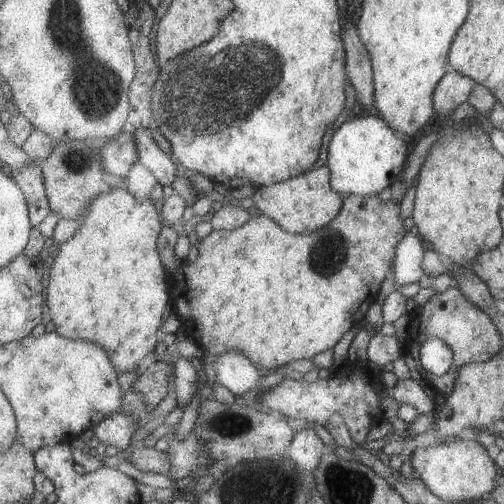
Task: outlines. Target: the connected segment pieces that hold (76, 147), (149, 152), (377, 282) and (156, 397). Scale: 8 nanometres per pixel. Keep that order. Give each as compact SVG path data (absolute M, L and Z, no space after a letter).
M81 139L56 144L50 157L42 164L44 184L53 213L60 214L63 219L83 219L98 196L114 189L100 157L101 151L101 148L87 146Z
M131 128L138 144L141 162L150 168L161 185L169 186L182 171L178 161L161 150L157 140L151 136L151 129Z
M347 195L344 197L344 205L342 211L329 223L326 227L320 228L312 233L290 233L284 229L278 222L275 222L270 216L261 213L259 216L253 215L242 227L235 230L213 230L203 240L198 243L198 257L191 264L183 264L176 255L175 245L177 237L175 230L171 228L171 224L165 224L162 234L158 238L159 258L161 264L167 271L169 276L171 302L173 302L177 312L182 320L181 325L188 337L195 340L198 346L209 355L222 355L229 351L238 351L246 356L253 364L263 373L269 370L277 370L280 367L289 369L289 364L295 360L313 359L318 354L332 349L347 330L351 330L358 322L362 323L369 312L369 308L373 306L379 298L381 292L381 284L387 276L387 272L393 268L393 258L401 239L406 237L409 232L405 230L405 224L401 220L401 208L395 198L391 198L387 202L379 200L377 195L361 196Z
M157 360L132 383L131 388L138 393L143 392L147 412L153 412L153 408L159 406L169 394L169 374L172 372L175 380L175 371L175 363L167 364L166 360Z

